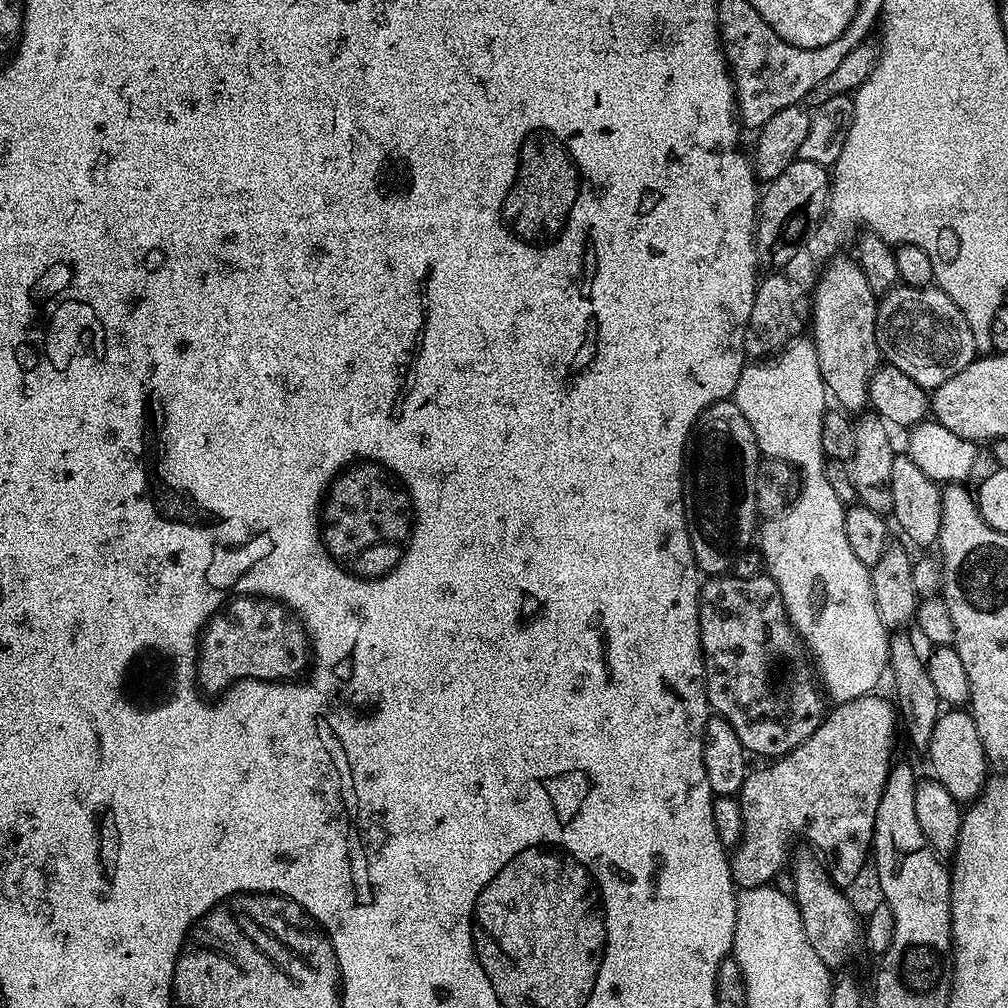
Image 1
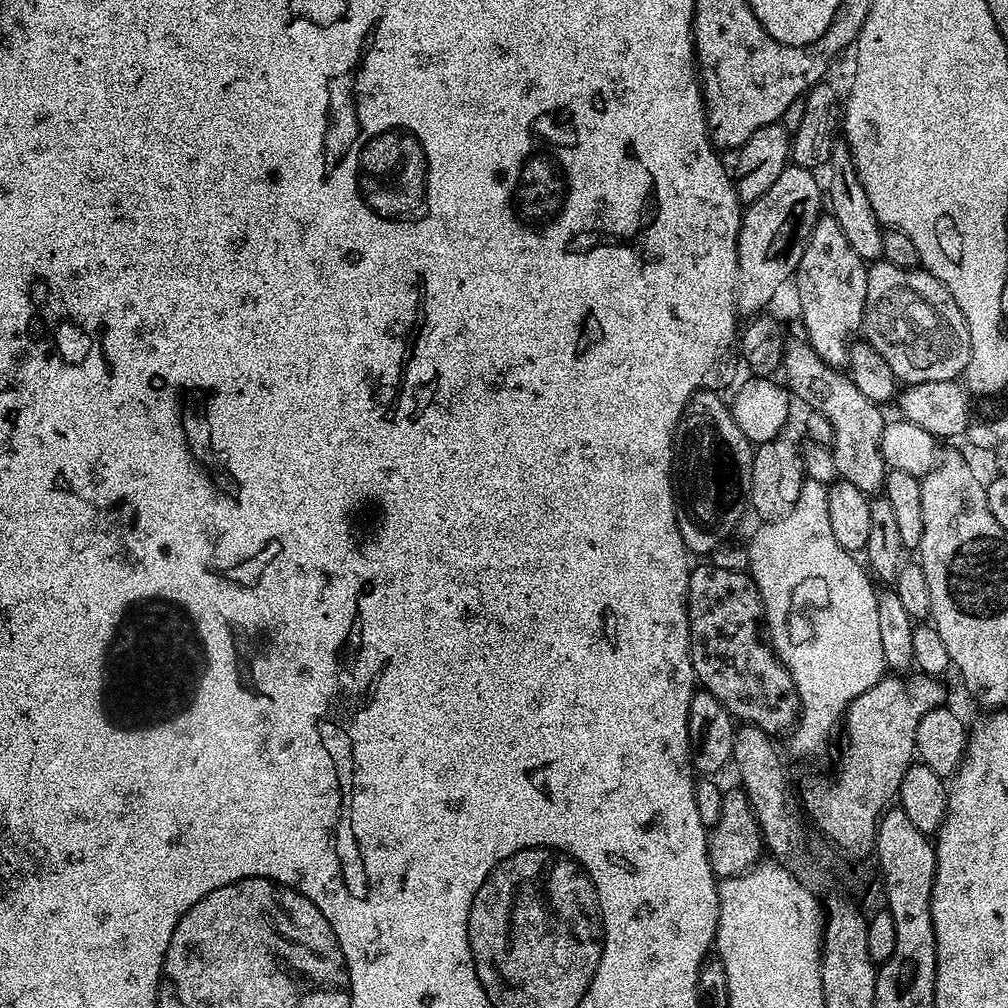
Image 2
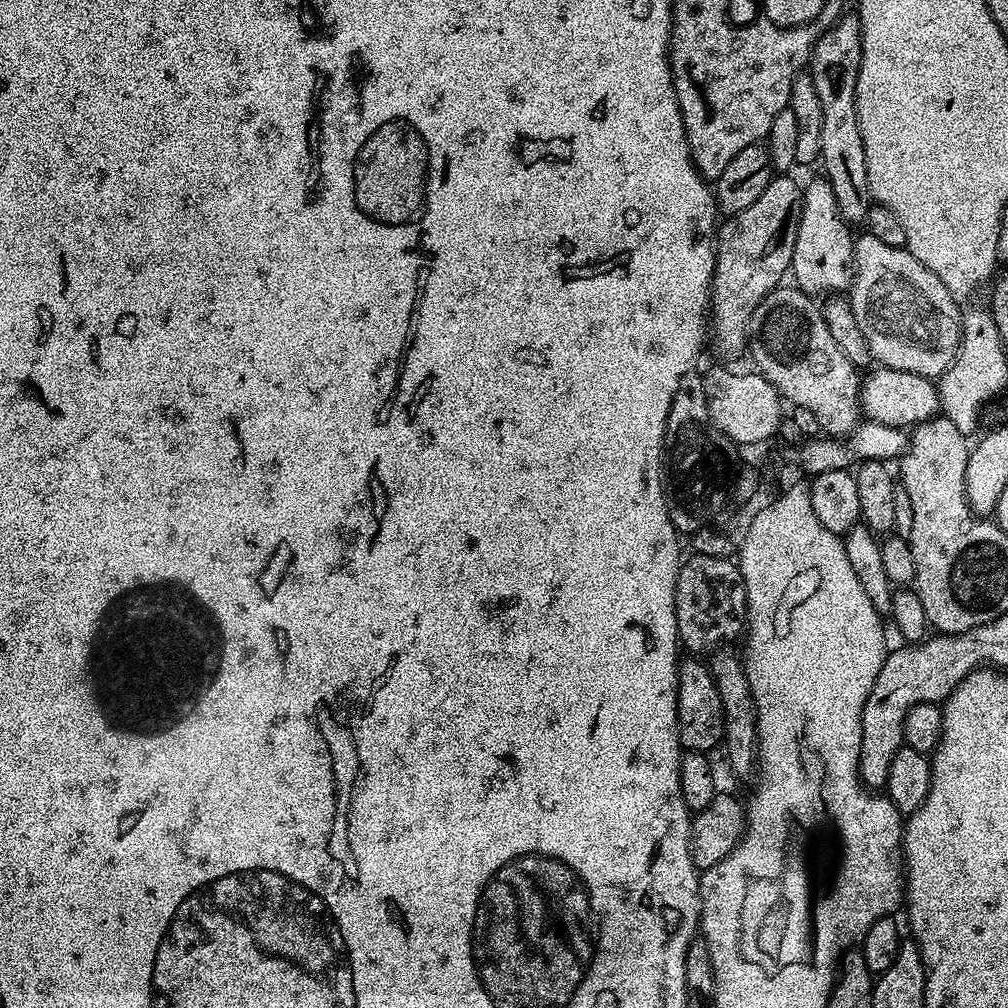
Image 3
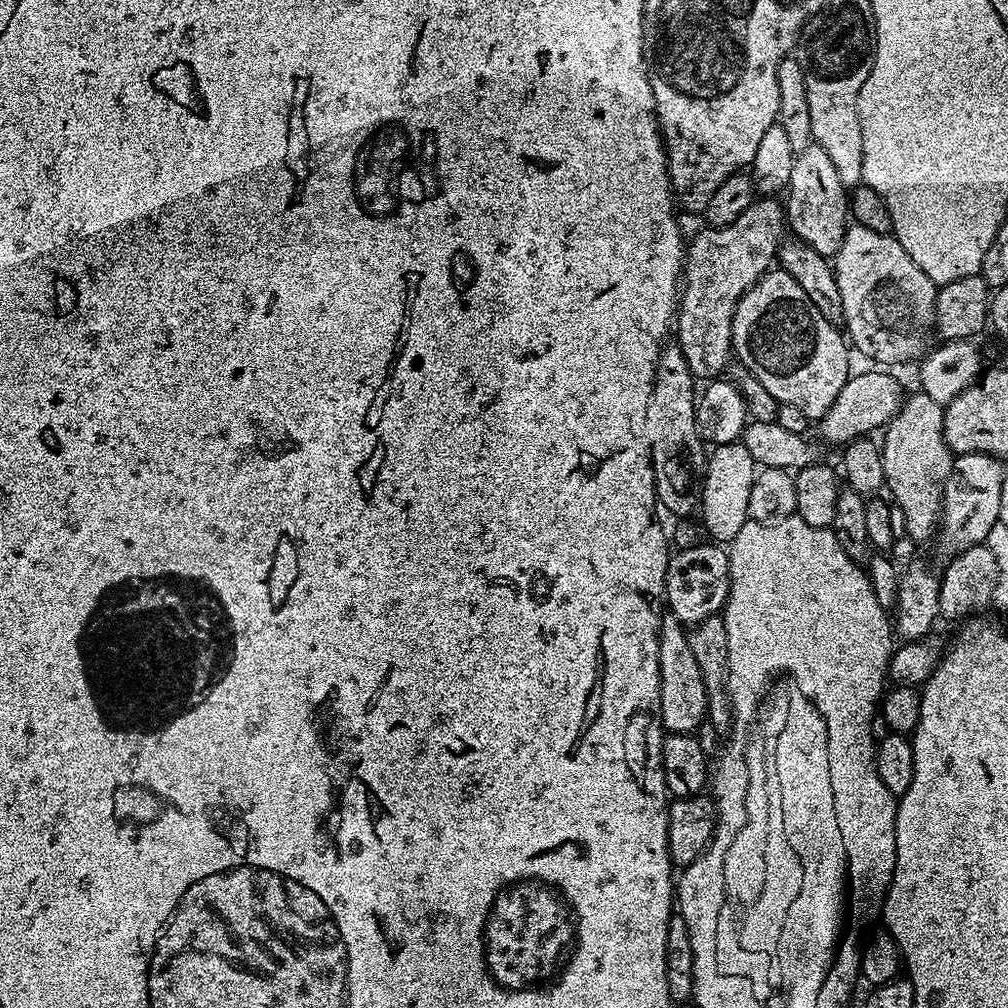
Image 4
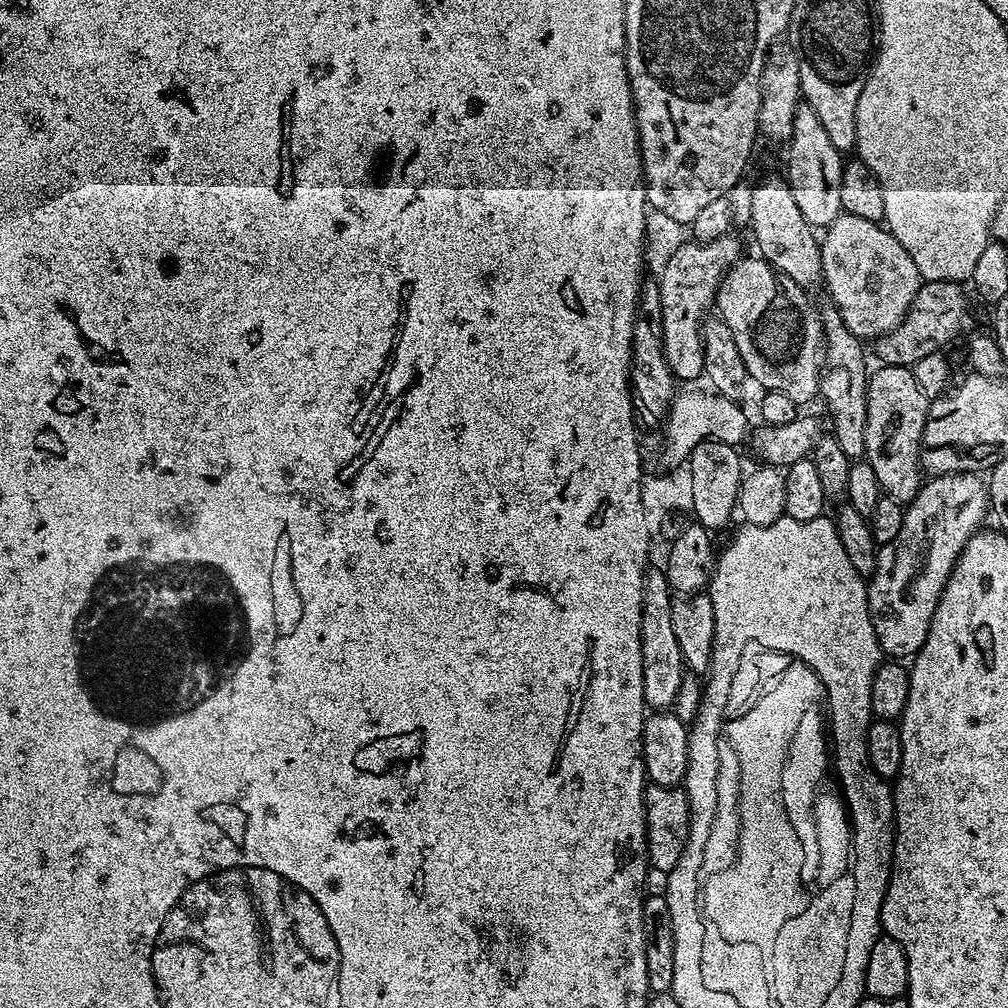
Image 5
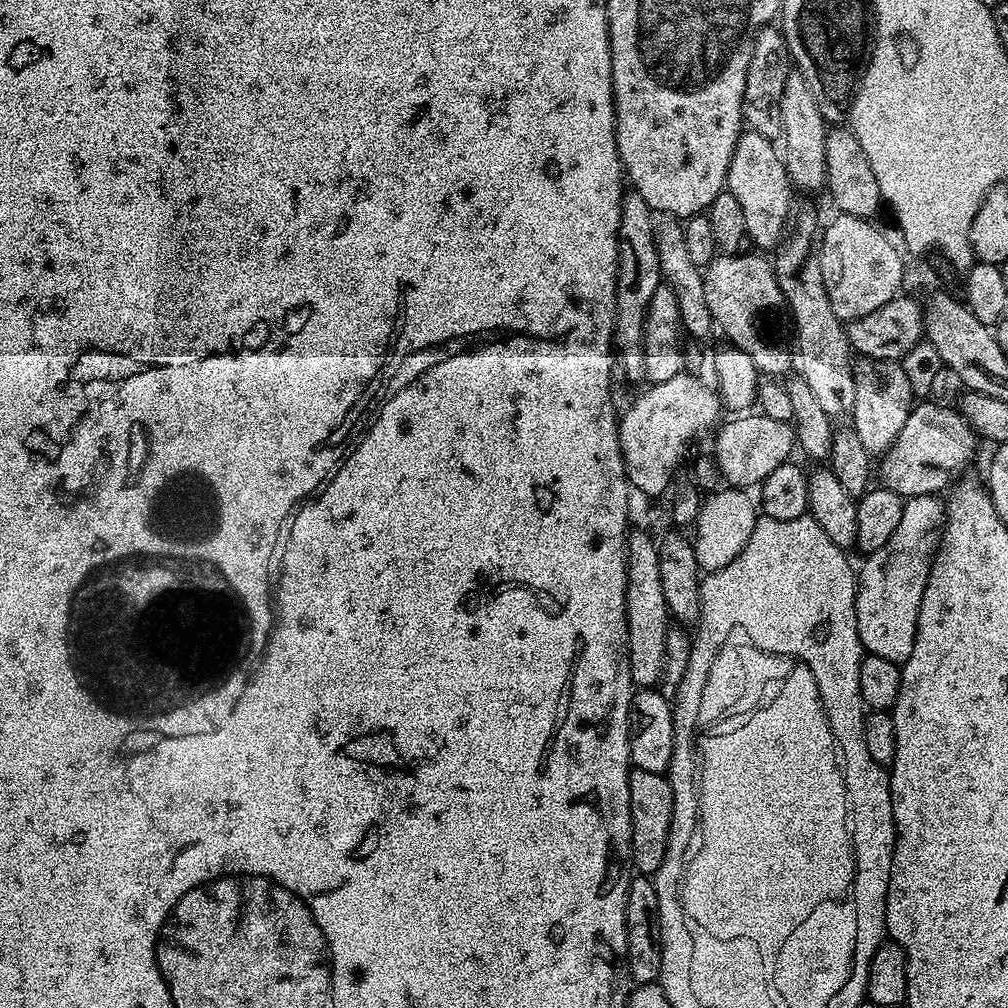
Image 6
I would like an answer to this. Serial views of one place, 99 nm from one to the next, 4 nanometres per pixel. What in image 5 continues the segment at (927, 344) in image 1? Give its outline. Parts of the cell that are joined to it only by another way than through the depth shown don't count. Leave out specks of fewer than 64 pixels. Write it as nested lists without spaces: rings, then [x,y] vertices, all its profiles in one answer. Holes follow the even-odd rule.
[[[841,214],[823,233],[820,253],[824,271],[823,287],[828,288],[832,295],[831,303],[840,312],[842,322],[846,322],[848,329],[861,341],[872,342],[877,337],[888,335],[907,318],[922,281],[918,266],[914,266],[914,258],[902,250],[902,242],[898,242],[898,238],[894,238],[887,227],[874,220]]]

